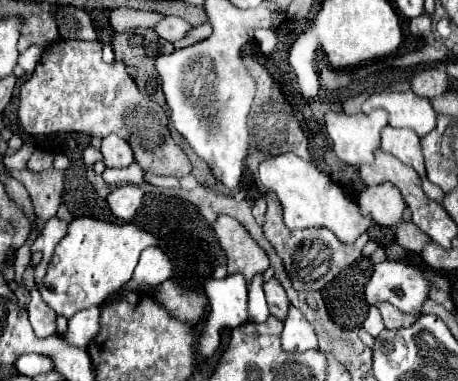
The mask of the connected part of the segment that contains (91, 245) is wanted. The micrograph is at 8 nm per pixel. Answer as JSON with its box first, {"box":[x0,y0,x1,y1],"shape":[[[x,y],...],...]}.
{"box":[37,218,155,318],"shape":[[[75,218],[69,224],[67,236],[59,242],[53,258],[43,276],[43,284],[37,290],[47,306],[51,306],[59,316],[71,318],[75,312],[103,302],[107,296],[115,294],[125,282],[131,280],[143,248],[155,244],[155,236],[141,230],[135,224],[117,226],[111,222],[95,218]]]}

